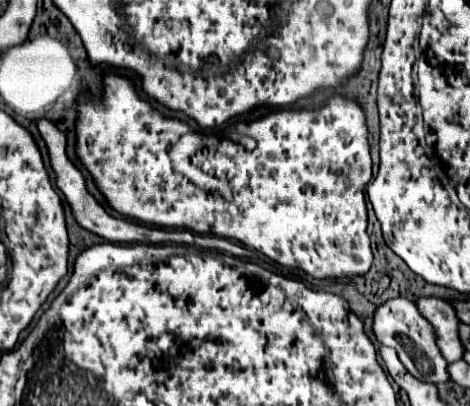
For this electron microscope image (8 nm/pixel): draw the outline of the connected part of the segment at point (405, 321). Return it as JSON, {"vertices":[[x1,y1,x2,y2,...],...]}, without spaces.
{"vertices":[[396,297,396,299,390,299,390,301,382,303,380,307,376,307,372,331,382,345,394,347,398,351,400,361,406,365,408,373,414,375,416,379,420,379,424,383,434,383,434,385,448,381,448,373,446,373,448,363,444,361,444,357,440,355,440,351,436,347,430,323,418,313,414,301]]}

